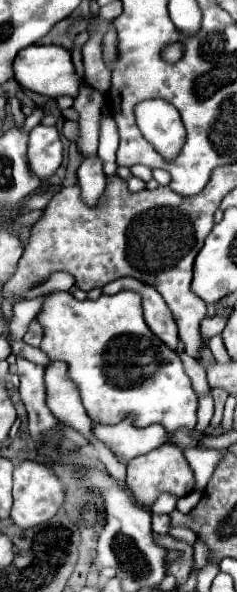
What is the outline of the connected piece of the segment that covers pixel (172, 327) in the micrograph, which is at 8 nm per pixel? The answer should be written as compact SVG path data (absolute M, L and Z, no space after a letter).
M121 277L121 279L115 279L115 281L107 283L103 287L103 293L113 295L113 293L119 293L123 289L133 289L143 297L143 313L145 313L145 321L147 321L149 329L163 343L167 343L171 349L177 349L177 345L179 345L177 325L169 307L167 307L167 303L163 301L163 297L151 285L145 285L137 279L127 279L127 277Z

